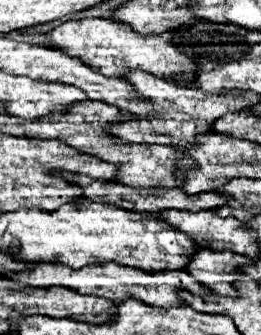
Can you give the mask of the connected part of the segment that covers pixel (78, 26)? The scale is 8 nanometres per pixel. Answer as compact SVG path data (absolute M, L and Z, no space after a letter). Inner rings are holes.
M110 19L70 21L56 27L46 37L54 41L62 53L70 53L72 57L78 57L80 61L104 73L106 77L124 77L126 73L130 73L130 69L140 69L154 77L162 77L176 83L180 81L188 85L194 81L194 75L198 73L194 59L178 51L168 35L142 35L130 29L130 25L118 25L118 21L110 21Z

